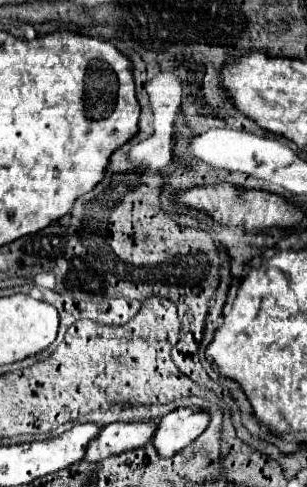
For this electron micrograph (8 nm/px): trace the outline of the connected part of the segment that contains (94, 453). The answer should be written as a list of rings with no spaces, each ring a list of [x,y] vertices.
[[[157,419],[111,423],[101,431],[101,435],[95,441],[91,441],[91,445],[87,447],[85,459],[101,461],[111,455],[119,455],[123,451],[143,447],[151,441],[155,433],[155,425],[159,425]]]

